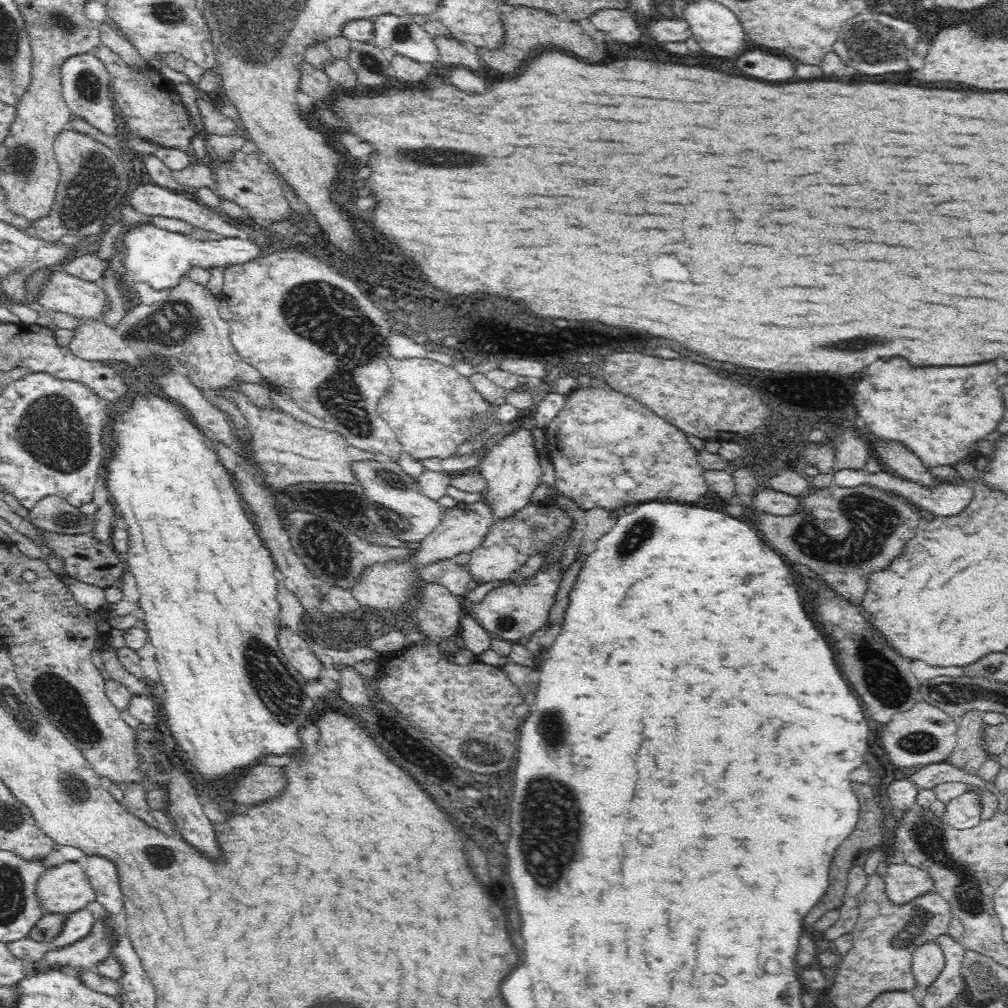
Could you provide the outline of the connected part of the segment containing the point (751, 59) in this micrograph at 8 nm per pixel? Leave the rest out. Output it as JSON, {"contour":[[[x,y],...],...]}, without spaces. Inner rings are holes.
{"contour":[[[748,50],[736,58],[736,66],[754,78],[762,80],[790,80],[794,78],[794,64],[786,58],[766,54],[764,50]]]}

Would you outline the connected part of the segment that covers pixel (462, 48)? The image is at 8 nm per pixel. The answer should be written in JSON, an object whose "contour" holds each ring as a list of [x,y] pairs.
{"contour":[[[438,35],[433,39],[439,52],[439,64],[446,64],[452,68],[470,68],[472,72],[480,70],[479,53],[473,47],[452,36]]]}

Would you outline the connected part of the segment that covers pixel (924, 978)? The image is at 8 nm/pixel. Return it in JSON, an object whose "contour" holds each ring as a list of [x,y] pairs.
{"contour":[[[932,940],[922,942],[912,952],[911,971],[920,987],[928,988],[944,968],[944,953]]]}

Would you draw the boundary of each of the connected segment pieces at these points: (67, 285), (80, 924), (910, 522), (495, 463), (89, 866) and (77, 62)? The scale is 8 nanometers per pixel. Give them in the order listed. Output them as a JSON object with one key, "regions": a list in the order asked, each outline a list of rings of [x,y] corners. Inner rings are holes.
{"regions":[[[[58,269],[49,276],[41,288],[37,301],[52,311],[65,312],[82,319],[102,319],[102,314],[108,310],[108,298],[100,286],[95,282],[82,280],[67,273],[62,273]]],[[[86,907],[69,913],[63,924],[62,932],[50,940],[53,949],[65,947],[83,939],[92,930],[94,921],[94,914]]],[[[832,484],[801,496],[800,510],[793,515],[774,516],[763,513],[758,528],[764,534],[764,538],[774,546],[774,550],[778,550],[794,563],[808,566],[818,575],[820,581],[826,582],[839,595],[845,596],[850,602],[856,604],[865,587],[863,574],[870,569],[886,568],[887,562],[892,557],[898,556],[904,542],[914,536],[919,518],[918,508],[900,502],[895,494],[866,484],[852,488]]],[[[524,427],[511,430],[503,438],[488,448],[486,456],[479,462],[477,470],[486,479],[486,488],[482,501],[486,503],[487,510],[494,515],[494,520],[504,520],[513,517],[530,501],[530,495],[539,486],[540,453],[534,451],[530,429]]],[[[85,854],[84,872],[107,913],[116,915],[125,910],[122,907],[122,892],[114,862],[99,854]]],[[[92,52],[71,56],[61,66],[61,85],[63,97],[70,107],[71,114],[84,118],[94,129],[113,136],[118,135],[116,115],[112,108],[112,92],[110,90],[110,75],[105,64]]]]}

